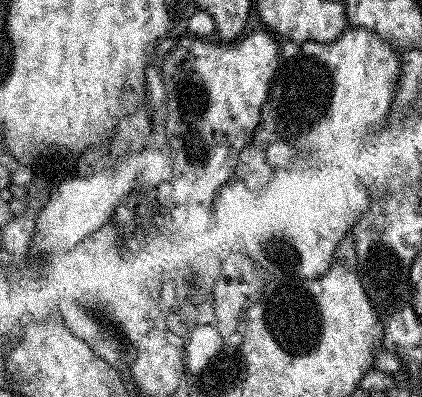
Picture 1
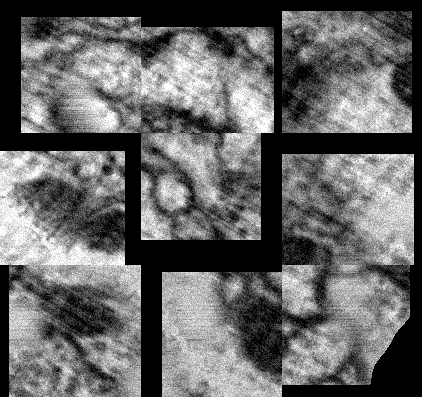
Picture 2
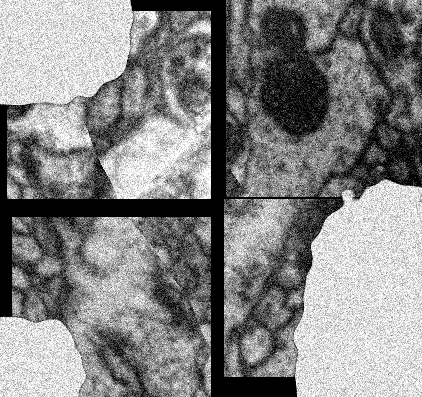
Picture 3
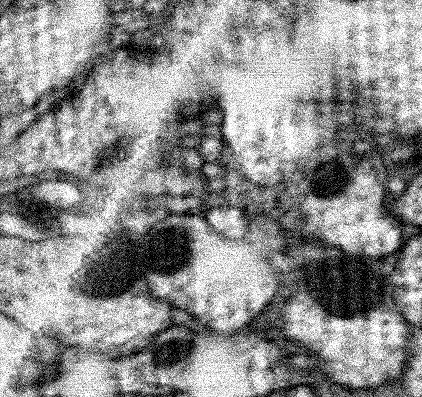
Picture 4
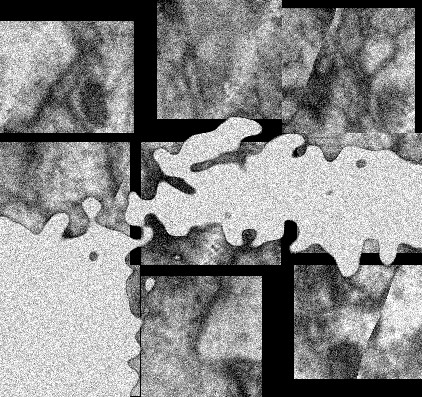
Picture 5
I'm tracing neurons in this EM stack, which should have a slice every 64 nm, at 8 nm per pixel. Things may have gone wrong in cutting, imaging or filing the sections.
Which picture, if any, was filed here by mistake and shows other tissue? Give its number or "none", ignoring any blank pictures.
none

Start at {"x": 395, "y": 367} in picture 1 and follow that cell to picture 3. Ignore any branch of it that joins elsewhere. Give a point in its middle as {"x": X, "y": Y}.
{"x": 389, "y": 138}

